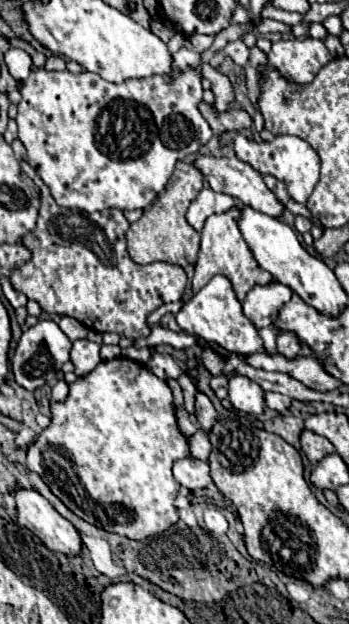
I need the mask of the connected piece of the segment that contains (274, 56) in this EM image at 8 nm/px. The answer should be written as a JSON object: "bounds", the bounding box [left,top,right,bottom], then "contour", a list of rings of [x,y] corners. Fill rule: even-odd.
{"bounds":[266,37,332,85],"contour":[[[312,37],[276,41],[266,57],[268,69],[276,69],[282,77],[286,77],[286,81],[296,85],[312,83],[316,73],[332,61],[324,41]]]}

